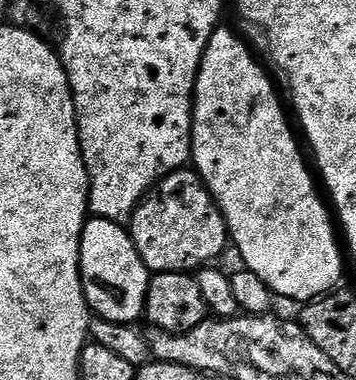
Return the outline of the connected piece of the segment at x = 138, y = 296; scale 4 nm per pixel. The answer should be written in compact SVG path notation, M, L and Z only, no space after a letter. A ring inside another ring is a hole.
M92 218L85 223L80 239L80 281L88 307L97 317L131 325L144 314L150 273L132 241L131 231L115 220Z

